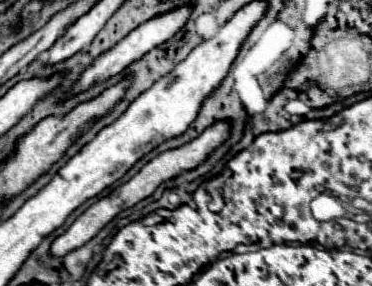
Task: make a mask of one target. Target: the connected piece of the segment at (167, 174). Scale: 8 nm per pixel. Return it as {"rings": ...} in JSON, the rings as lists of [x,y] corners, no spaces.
{"rings":[[[215,122],[213,126],[209,126],[201,136],[197,136],[195,140],[191,140],[191,142],[187,142],[187,144],[183,144],[183,146],[179,146],[179,148],[173,148],[173,150],[167,150],[167,152],[161,152],[161,154],[157,154],[153,160],[149,160],[131,180],[127,180],[125,184],[121,184],[121,186],[117,186],[115,190],[111,190],[105,198],[101,198],[101,200],[97,200],[93,206],[89,206],[61,236],[57,236],[53,242],[51,242],[51,256],[57,256],[57,258],[61,258],[61,256],[65,256],[67,252],[71,252],[71,250],[75,250],[75,248],[81,248],[83,244],[87,244],[103,226],[107,226],[121,210],[125,210],[125,208],[131,208],[131,206],[135,206],[137,202],[141,202],[143,198],[147,198],[147,196],[151,196],[153,192],[155,192],[155,188],[161,184],[161,182],[165,182],[165,180],[169,180],[169,178],[175,178],[179,172],[183,172],[183,170],[193,170],[193,168],[197,168],[201,162],[205,162],[207,160],[207,156],[217,148],[217,146],[221,146],[221,142],[225,142],[225,138],[229,136],[229,124],[227,122]]]}

